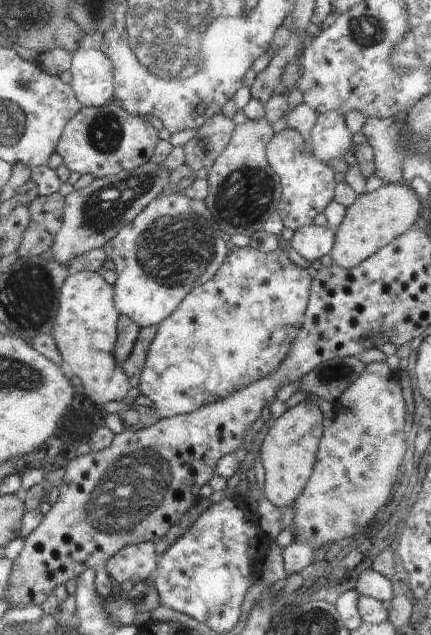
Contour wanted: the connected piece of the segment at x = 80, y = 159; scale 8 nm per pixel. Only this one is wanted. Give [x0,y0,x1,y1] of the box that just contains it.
[57,99,158,177]

